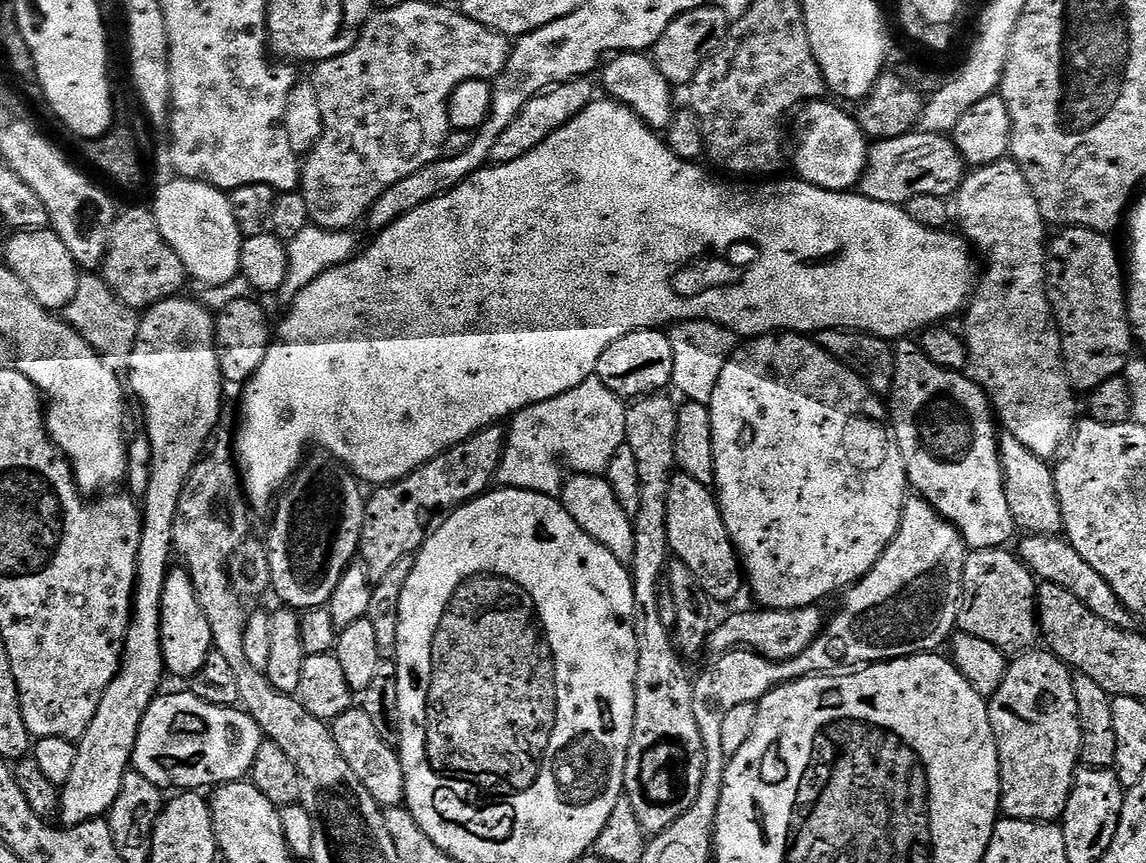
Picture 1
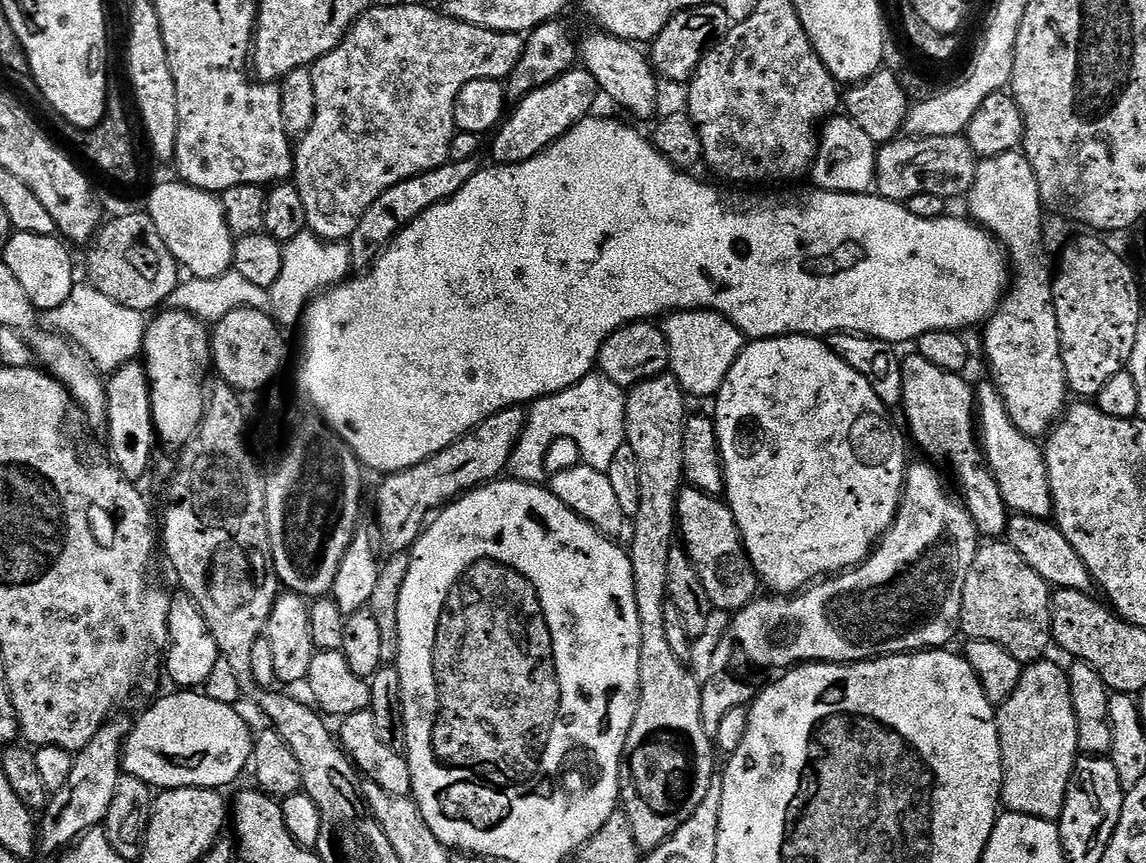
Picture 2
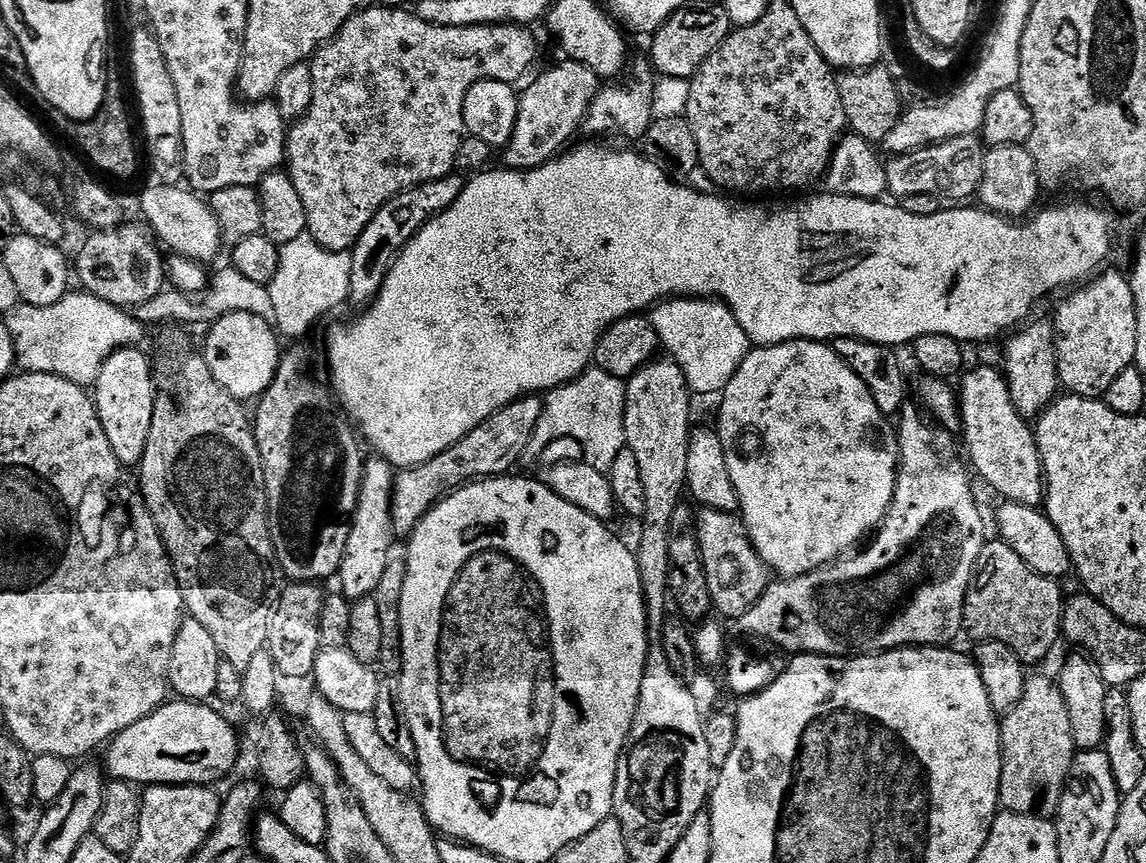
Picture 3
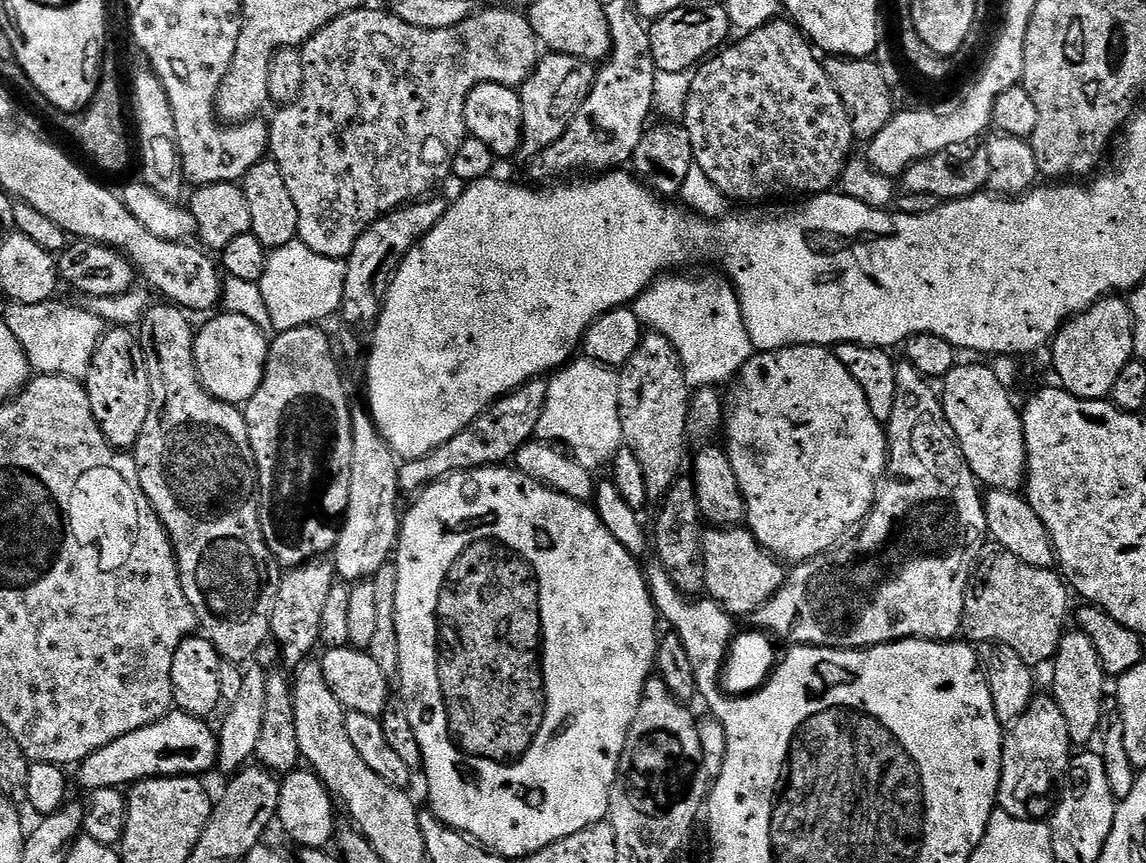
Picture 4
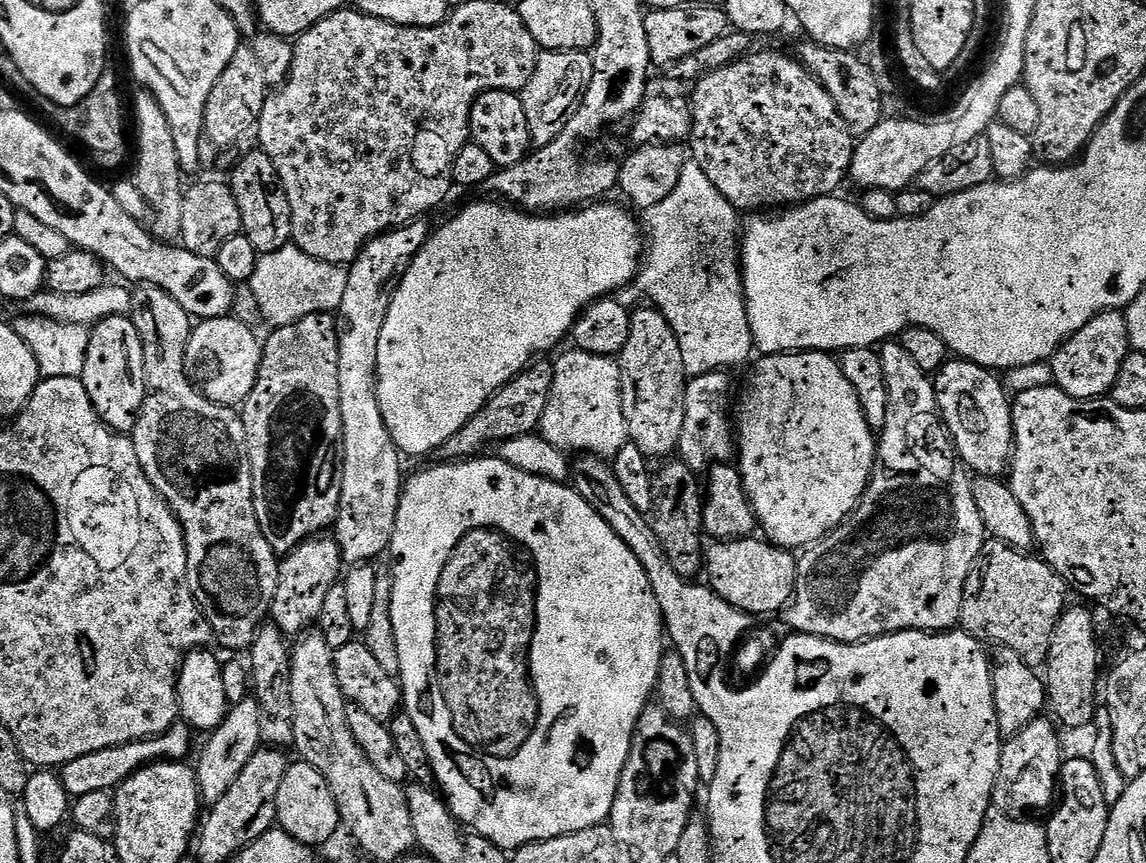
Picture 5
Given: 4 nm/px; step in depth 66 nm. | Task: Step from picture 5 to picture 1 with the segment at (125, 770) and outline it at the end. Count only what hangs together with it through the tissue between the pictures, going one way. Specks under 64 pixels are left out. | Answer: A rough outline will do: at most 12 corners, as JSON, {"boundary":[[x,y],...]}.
{"boundary":[[191,690],[145,710],[132,764],[161,790],[243,780],[266,737]]}

